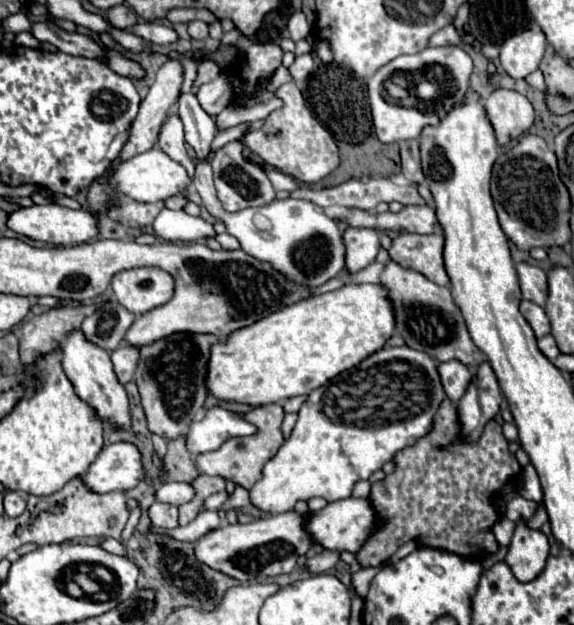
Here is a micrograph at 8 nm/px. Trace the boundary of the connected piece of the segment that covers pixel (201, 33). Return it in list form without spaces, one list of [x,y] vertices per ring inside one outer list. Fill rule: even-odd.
[[[195,20],[195,22],[189,22],[189,36],[193,40],[203,40],[209,36],[209,26],[201,20]]]

